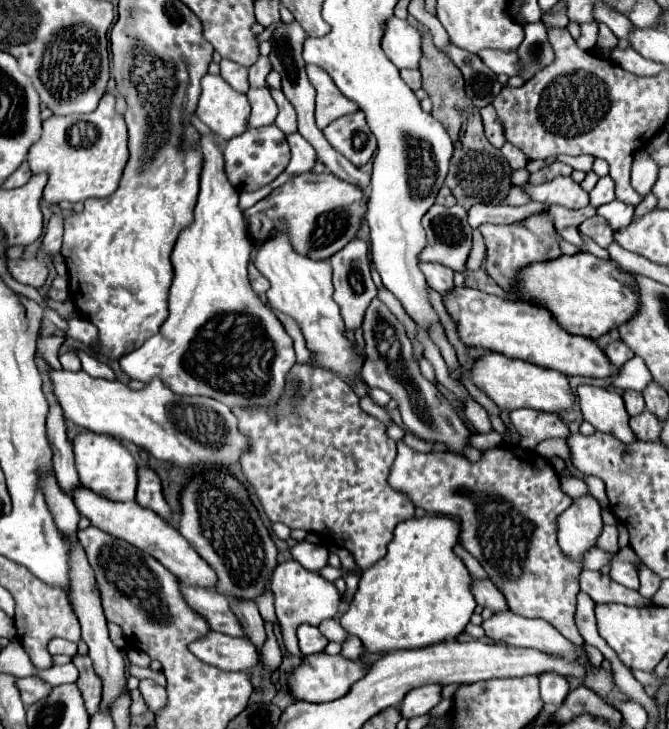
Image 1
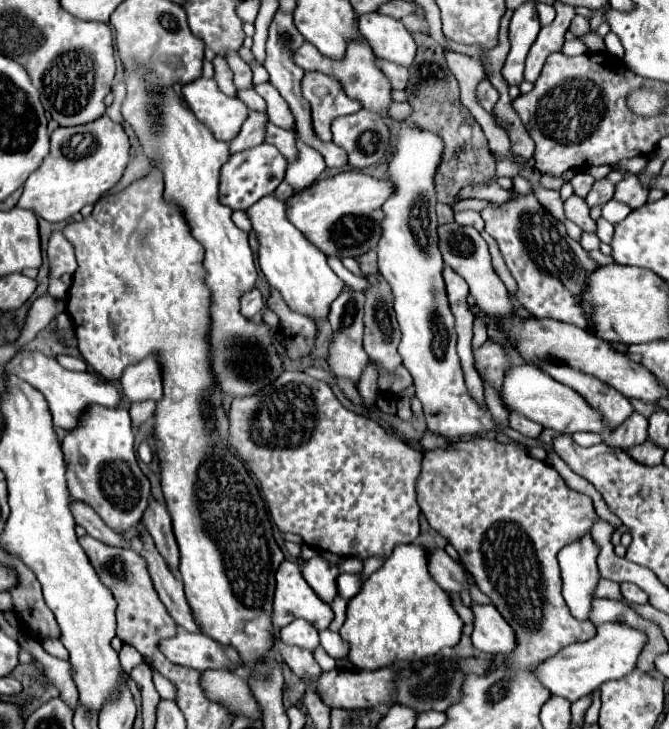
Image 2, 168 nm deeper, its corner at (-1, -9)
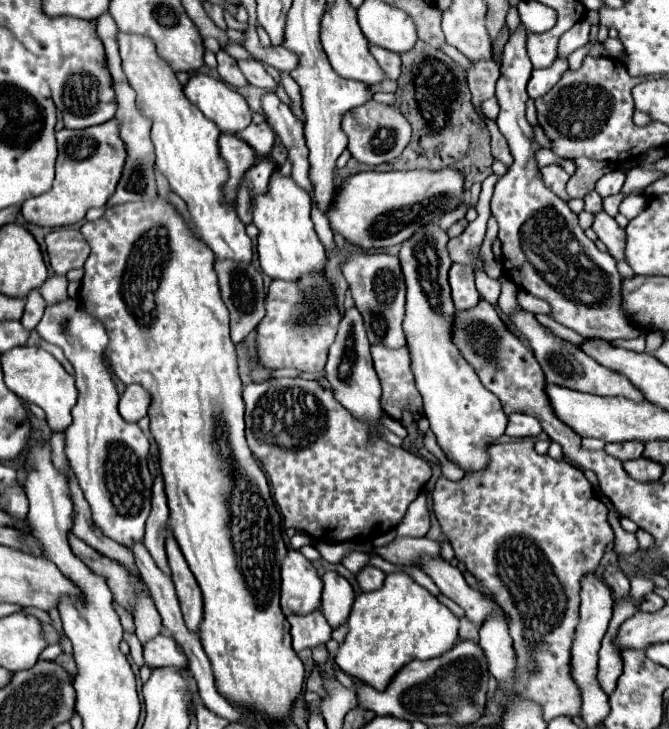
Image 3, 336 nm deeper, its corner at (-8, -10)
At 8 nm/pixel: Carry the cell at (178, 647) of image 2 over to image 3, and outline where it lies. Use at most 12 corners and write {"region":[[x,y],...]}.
{"region":[[158,634],[142,644],[146,666],[188,666],[184,650]]}

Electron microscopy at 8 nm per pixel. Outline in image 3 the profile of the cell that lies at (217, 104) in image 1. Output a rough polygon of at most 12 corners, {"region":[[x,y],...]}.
{"region":[[192,74],[184,94],[222,132],[252,122],[252,110],[222,80]]}

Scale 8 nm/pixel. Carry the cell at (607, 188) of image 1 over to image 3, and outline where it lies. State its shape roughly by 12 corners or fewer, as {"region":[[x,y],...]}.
{"region":[[612,170],[596,184],[606,198],[618,194],[626,180],[622,170]]}

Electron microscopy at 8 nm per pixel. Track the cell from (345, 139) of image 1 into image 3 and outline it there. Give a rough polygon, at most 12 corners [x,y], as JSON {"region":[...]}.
{"region":[[374,100],[342,120],[352,158],[378,166],[410,142],[408,120]]}

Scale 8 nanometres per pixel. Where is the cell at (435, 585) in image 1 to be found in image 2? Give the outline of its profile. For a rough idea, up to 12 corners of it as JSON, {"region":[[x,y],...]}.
{"region":[[397,545],[347,603],[349,661],[373,671],[459,643],[423,545]]}

